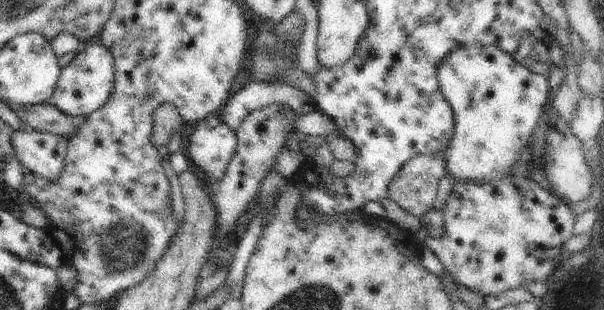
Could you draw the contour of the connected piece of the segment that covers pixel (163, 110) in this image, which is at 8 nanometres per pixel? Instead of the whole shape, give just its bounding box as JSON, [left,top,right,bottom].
[151,103,183,157]

